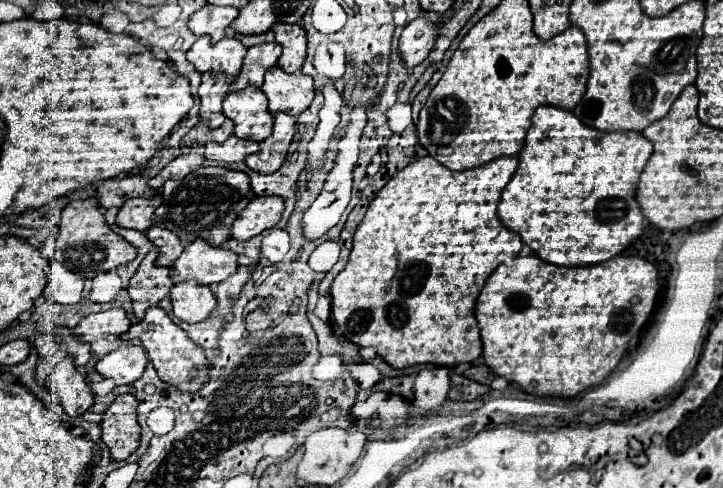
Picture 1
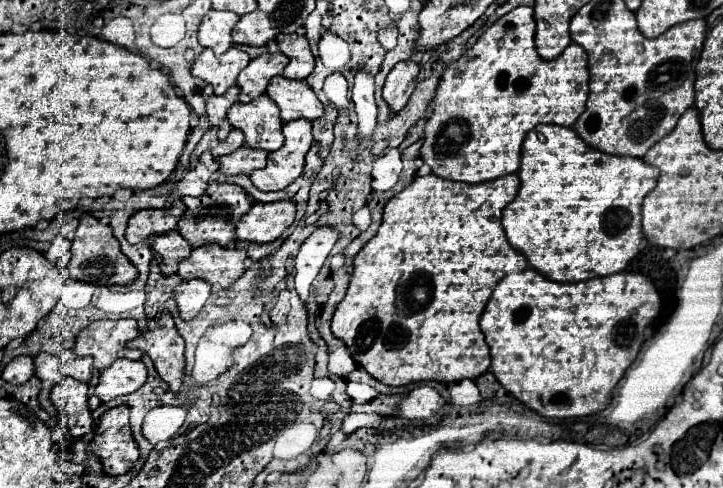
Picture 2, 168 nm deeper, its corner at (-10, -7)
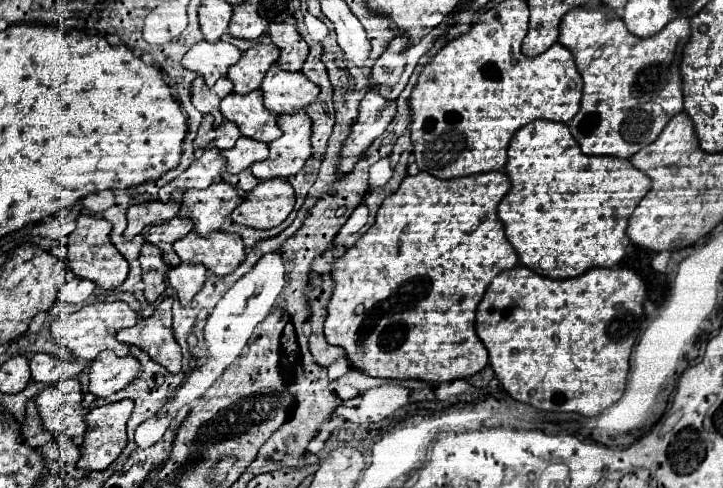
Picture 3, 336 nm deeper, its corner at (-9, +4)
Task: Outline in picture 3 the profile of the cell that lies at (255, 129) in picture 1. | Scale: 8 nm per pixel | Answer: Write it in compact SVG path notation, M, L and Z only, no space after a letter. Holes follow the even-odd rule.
M259 89L247 95L231 93L221 101L219 109L227 121L239 127L243 137L263 143L271 143L281 137L281 129L275 123L277 117L265 109Z

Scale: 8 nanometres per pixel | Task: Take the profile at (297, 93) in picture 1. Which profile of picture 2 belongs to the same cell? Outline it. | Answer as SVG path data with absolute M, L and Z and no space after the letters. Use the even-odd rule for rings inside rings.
M274 76L268 84L266 94L278 104L280 118L284 122L304 118L304 120L316 120L324 114L322 102L316 98L312 88L302 80L290 80L284 76Z

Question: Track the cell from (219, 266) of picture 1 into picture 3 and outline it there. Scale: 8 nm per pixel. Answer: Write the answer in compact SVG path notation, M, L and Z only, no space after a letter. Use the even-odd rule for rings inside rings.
M213 231L209 235L187 233L173 245L181 261L201 263L211 273L223 277L233 273L245 259L245 245L237 233Z

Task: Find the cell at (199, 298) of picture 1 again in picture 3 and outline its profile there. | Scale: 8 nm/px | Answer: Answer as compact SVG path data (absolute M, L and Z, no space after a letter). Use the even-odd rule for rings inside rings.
M181 263L167 273L167 281L177 291L181 305L187 305L201 291L205 279L207 269L201 263Z

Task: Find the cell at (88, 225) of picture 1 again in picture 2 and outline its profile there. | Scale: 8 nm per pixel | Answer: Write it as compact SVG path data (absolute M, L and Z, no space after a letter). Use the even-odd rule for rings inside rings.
M82 214L80 224L76 228L76 238L72 240L72 260L68 264L68 276L90 282L90 284L128 284L138 278L138 270L132 266L132 262L122 254L120 242L116 240L110 224L102 224L92 214Z

